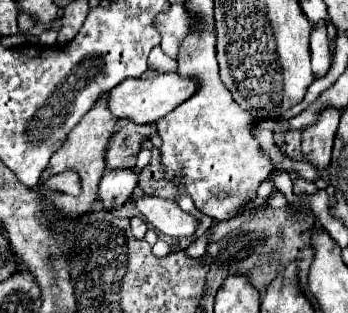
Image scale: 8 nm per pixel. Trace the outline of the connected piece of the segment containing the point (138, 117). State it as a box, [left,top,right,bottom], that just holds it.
[108,71,196,123]

